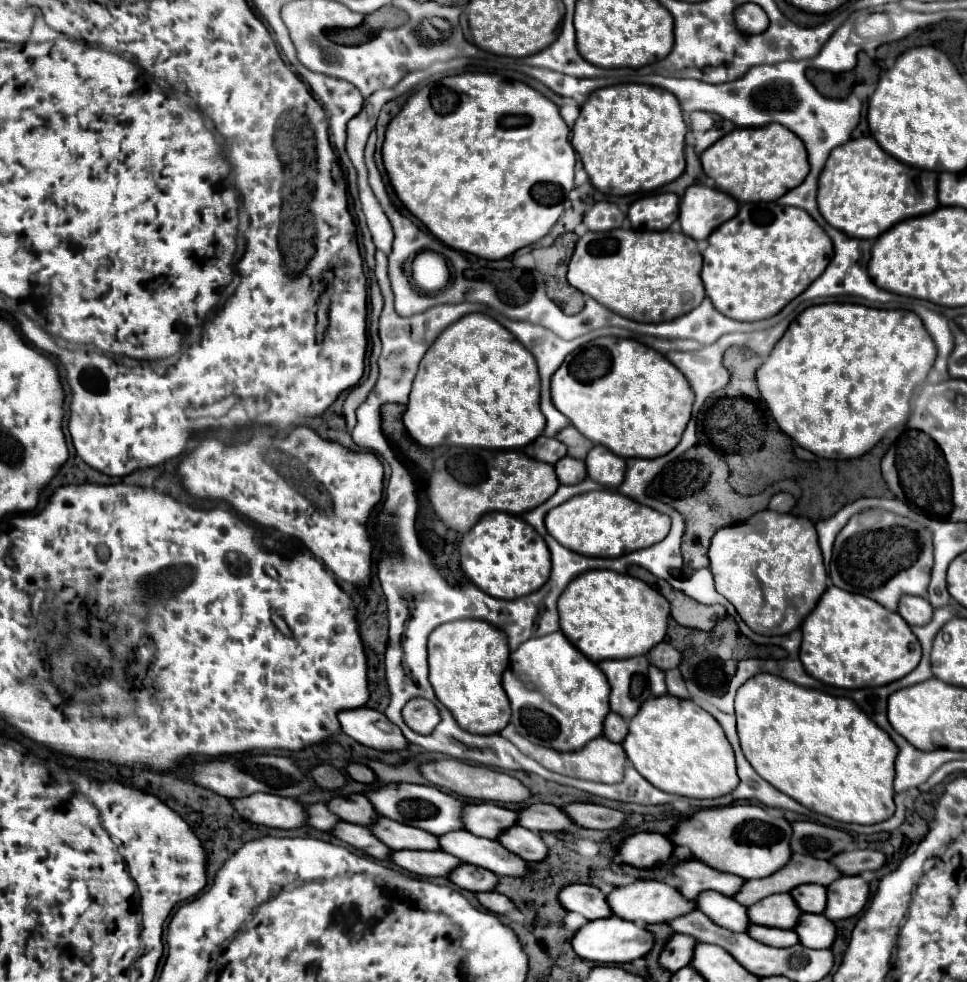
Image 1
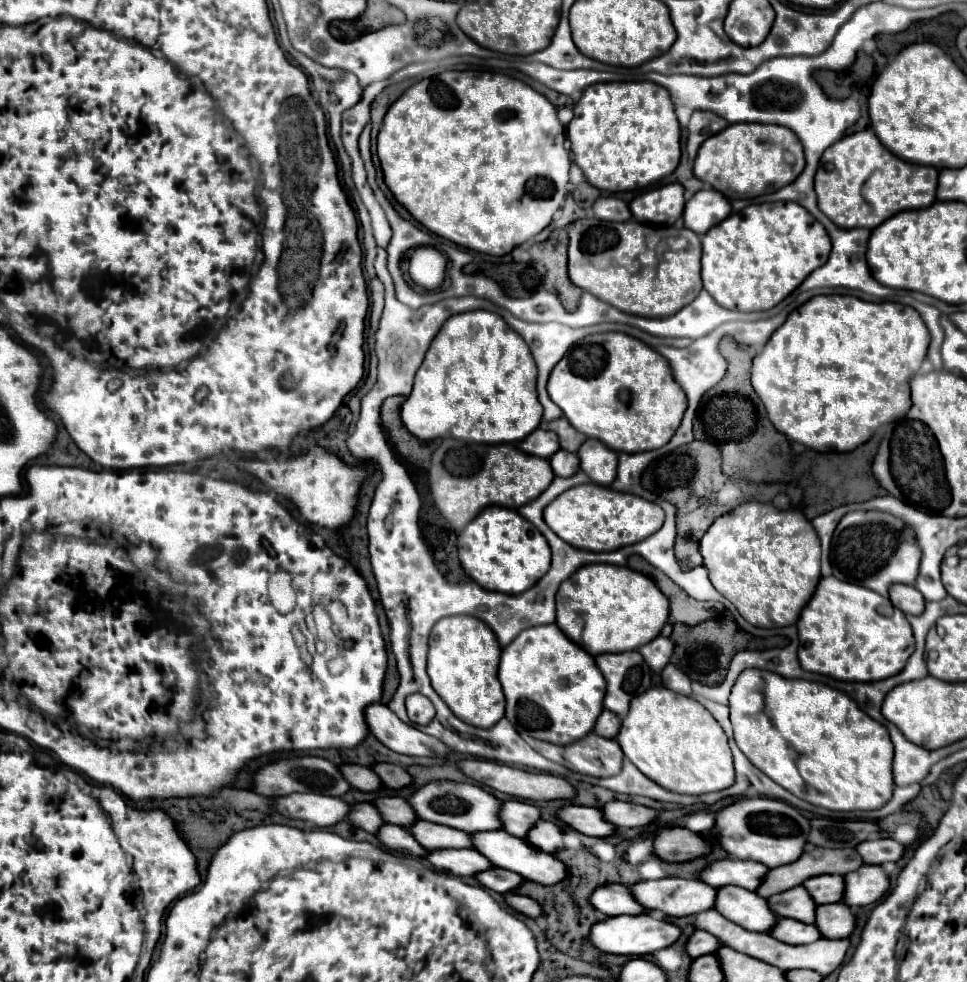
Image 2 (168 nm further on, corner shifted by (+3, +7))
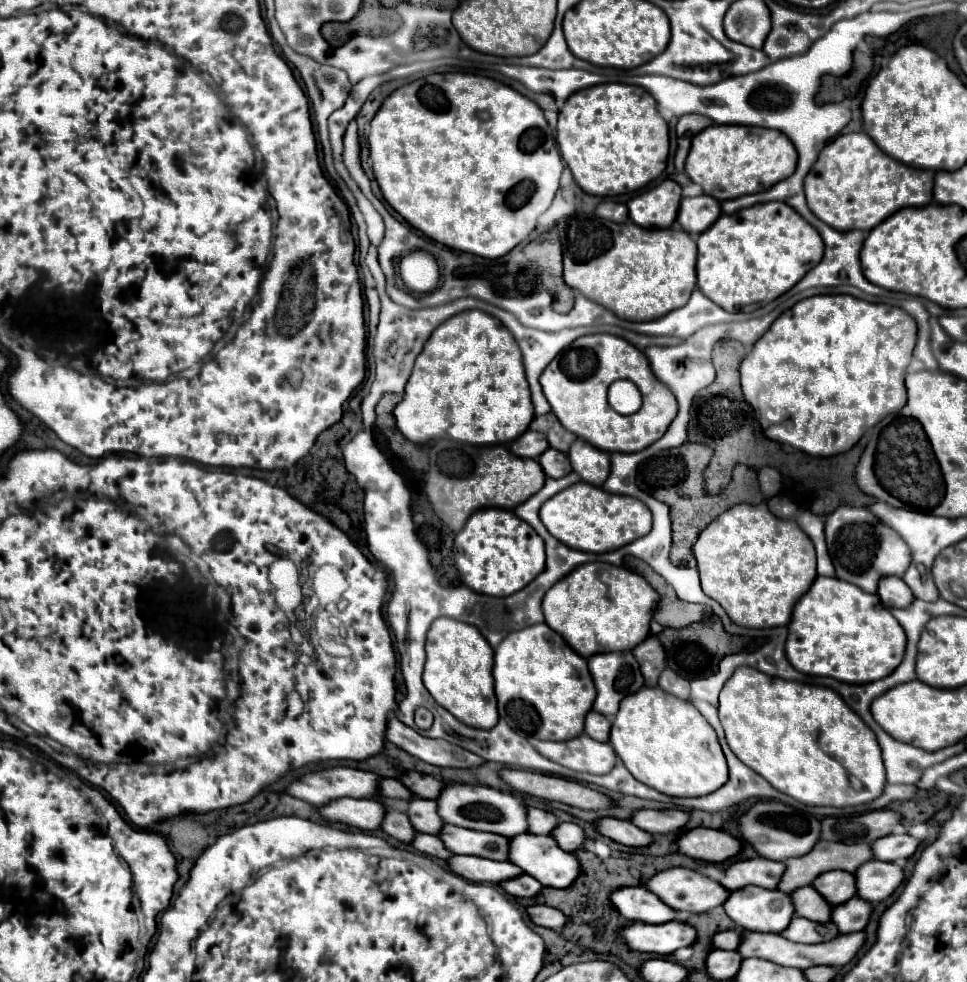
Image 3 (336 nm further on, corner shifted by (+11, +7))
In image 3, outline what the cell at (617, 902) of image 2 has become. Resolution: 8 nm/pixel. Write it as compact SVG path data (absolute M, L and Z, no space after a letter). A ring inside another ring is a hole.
M644 886L618 888L610 894L610 902L628 922L640 920L646 924L664 924L668 920L676 920L676 910L664 906L664 902L660 902Z

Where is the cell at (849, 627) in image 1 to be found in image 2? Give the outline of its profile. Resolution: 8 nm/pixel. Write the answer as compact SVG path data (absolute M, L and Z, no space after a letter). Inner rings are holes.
M834 576L822 578L818 582L818 588L806 608L800 614L800 620L796 622L798 628L798 638L800 638L800 648L798 648L798 660L804 670L808 672L818 672L832 676L836 680L846 680L846 682L876 682L890 678L898 674L908 658L914 652L914 636L912 628L906 620L906 616L892 606L892 602L864 586L840 582Z

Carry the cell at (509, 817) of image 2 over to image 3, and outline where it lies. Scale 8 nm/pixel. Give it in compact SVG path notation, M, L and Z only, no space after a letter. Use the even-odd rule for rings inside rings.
M526 808L526 820L530 834L548 834L548 830L558 822L554 814L540 808Z

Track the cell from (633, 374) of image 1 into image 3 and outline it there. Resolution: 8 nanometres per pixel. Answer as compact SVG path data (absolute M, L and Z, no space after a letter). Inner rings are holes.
M592 334L574 340L546 366L540 384L560 424L604 452L640 452L648 448L664 436L678 412L674 394L652 374L648 358L624 338L612 334ZM620 378L634 382L642 394L642 408L630 416L614 412L606 400L608 386Z

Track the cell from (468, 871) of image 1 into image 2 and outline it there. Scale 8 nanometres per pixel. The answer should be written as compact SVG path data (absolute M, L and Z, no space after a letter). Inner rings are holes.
M492 868L492 870L486 870L484 874L478 874L478 880L488 890L494 890L498 894L508 894L508 892L514 892L516 886L520 886L520 880L524 878L504 868Z

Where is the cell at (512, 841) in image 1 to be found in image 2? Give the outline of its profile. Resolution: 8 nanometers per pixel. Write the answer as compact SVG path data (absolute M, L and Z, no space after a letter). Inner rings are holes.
M540 820L532 830L530 834L526 836L528 842L544 852L558 852L564 848L564 830L554 824L554 822L546 822L546 820Z

